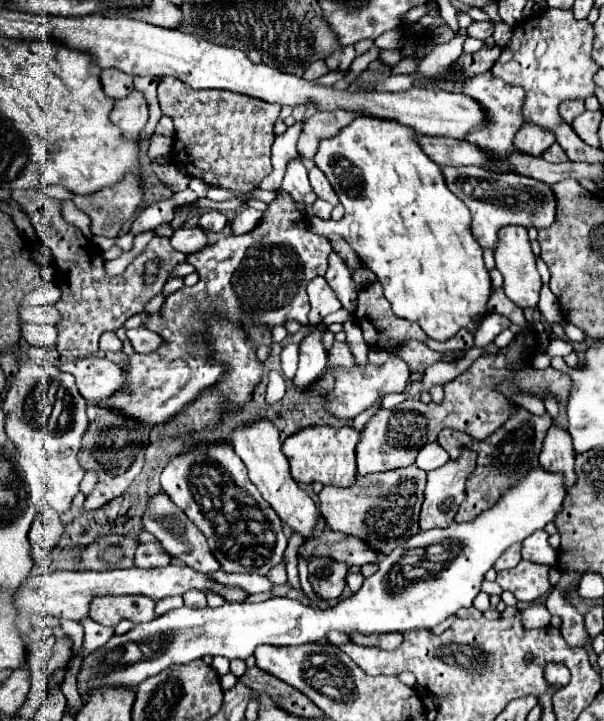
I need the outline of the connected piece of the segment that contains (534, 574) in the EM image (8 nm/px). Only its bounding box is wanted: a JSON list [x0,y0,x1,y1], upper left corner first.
[497,560,551,602]

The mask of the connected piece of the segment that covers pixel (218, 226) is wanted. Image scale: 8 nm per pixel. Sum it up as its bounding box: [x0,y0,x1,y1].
[199,210,227,232]

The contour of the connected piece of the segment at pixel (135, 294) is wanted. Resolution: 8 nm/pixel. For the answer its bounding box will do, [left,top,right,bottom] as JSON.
[13,190,185,358]

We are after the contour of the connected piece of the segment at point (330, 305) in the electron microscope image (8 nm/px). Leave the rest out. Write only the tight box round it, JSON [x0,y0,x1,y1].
[307,276,341,326]

